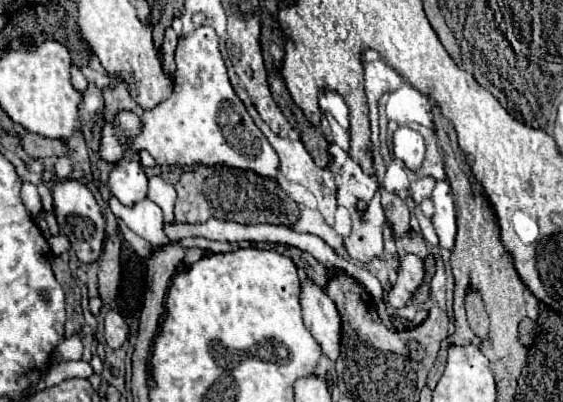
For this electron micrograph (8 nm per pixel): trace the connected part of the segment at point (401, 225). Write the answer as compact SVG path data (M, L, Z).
M381 187L381 205L385 209L387 221L393 227L395 235L403 235L409 229L409 207L407 203L397 197L397 193L391 193Z

